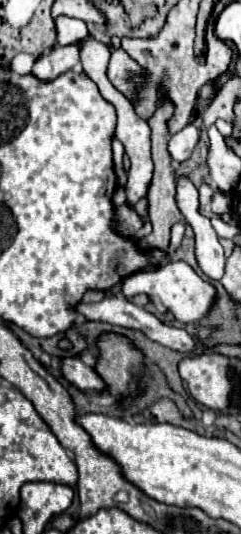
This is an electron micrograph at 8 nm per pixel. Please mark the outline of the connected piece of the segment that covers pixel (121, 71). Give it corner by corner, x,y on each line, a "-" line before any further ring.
107,43
107,47
111,51
111,59
107,65
107,77
135,105
137,89
145,85
147,71
123,47
113,47
111,43

